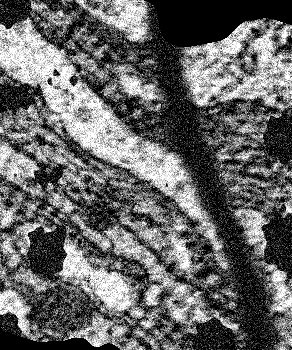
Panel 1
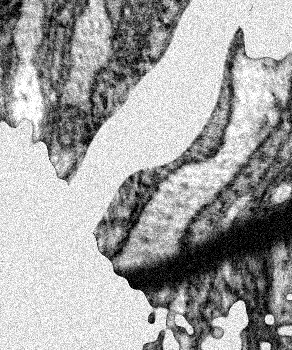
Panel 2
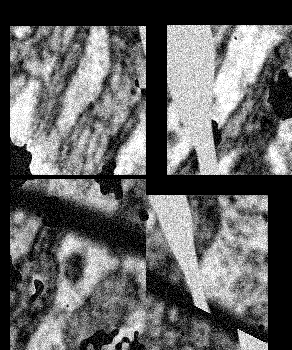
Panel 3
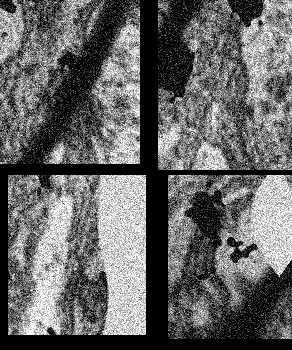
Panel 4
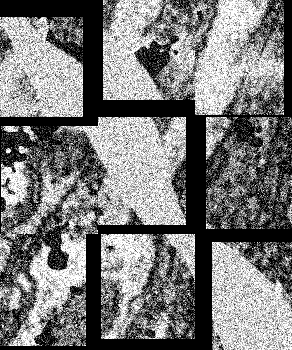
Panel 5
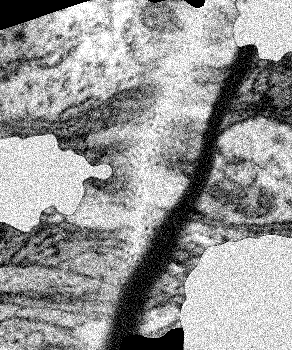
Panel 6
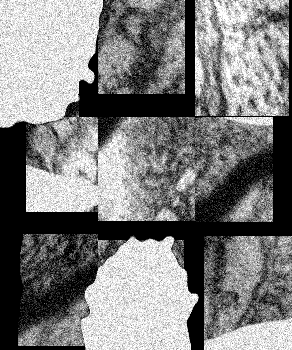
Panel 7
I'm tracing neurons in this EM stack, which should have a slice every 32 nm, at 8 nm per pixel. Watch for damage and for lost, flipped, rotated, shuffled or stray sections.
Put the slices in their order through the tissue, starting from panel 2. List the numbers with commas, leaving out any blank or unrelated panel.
2, 5, 4, 3, 1, 7, 6

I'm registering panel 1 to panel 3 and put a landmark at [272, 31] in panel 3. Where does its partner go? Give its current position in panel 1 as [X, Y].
[23, 33]

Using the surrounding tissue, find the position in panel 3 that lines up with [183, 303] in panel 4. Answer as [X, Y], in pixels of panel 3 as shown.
[28, 277]

